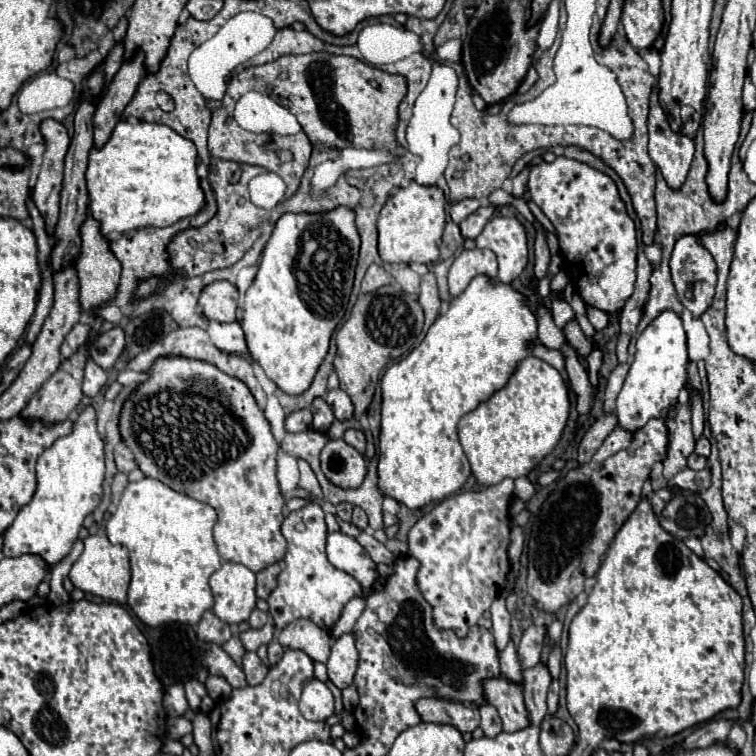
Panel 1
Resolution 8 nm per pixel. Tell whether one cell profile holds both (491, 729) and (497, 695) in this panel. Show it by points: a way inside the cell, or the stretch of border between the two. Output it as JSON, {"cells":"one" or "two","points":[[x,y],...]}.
{"cells":"two","points":[[487,703],[489,703],[489,705],[495,706],[498,709],[500,718],[502,719],[503,731]]}

